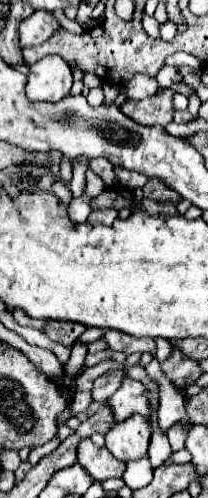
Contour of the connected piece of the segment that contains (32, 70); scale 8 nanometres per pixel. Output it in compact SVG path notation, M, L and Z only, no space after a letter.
M59 55L39 59L29 67L25 93L31 101L59 101L69 95L73 85L71 67Z

